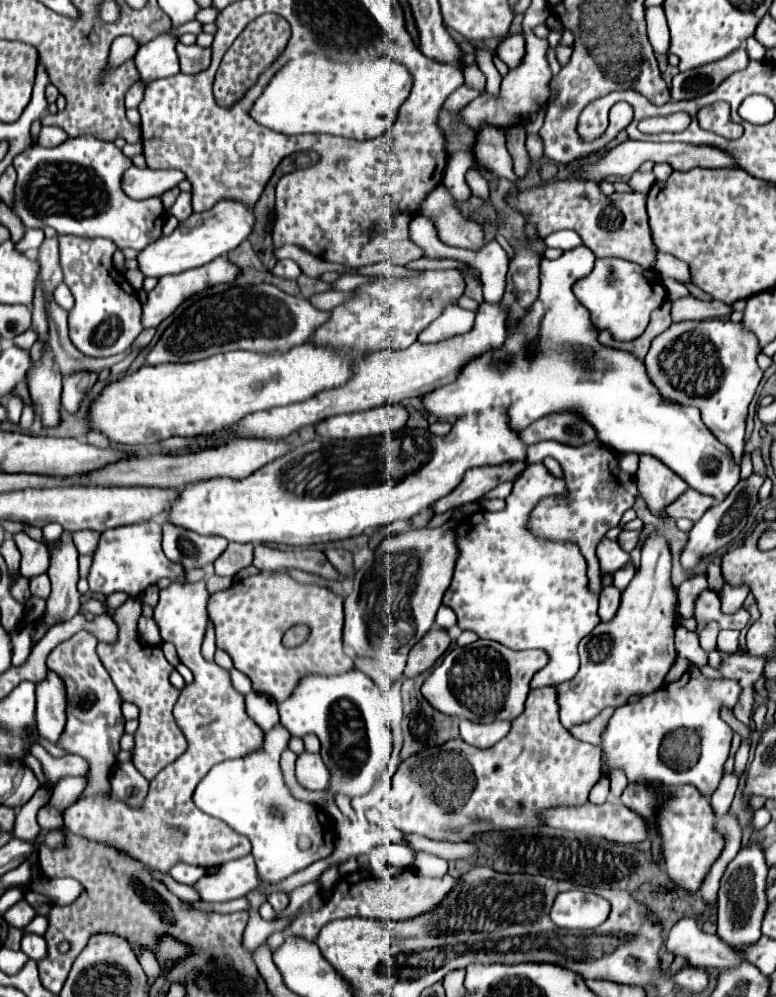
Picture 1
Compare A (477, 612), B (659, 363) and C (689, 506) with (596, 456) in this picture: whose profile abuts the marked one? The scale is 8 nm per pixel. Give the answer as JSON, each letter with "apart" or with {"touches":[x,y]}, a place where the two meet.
{"A":{"touches":[562,540]},"B":"apart","C":"apart"}

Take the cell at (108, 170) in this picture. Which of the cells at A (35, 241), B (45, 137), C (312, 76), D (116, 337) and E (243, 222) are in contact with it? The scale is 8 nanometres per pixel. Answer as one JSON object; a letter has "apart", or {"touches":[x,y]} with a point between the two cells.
{"A":{"touches":[34,228]},"B":{"touches":[51,147]},"C":"apart","D":{"touches":[91,238]},"E":{"touches":[150,244]}}

